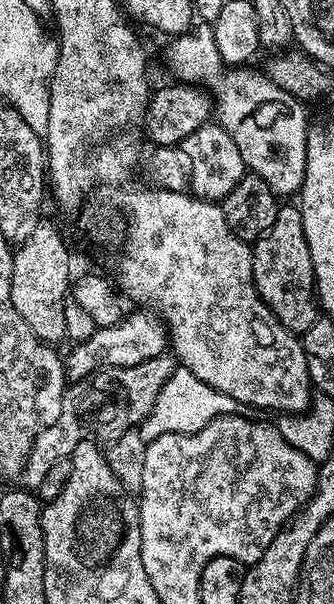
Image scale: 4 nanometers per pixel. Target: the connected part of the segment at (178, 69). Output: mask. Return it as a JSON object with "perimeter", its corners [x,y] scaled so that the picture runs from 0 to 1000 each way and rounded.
{"perimeter":[[[602,43],[602,48],[569,50],[545,58],[515,61],[494,79],[494,106],[518,118],[515,131],[548,139],[584,139],[614,146],[644,159],[644,199],[665,212],[704,228],[704,242],[716,242],[716,255],[728,255],[737,280],[754,290],[787,295],[799,308],[832,328],[886,326],[907,308],[907,288],[919,281],[919,215],[931,204],[913,194],[916,174],[886,166],[859,149],[823,142],[784,118],[763,119],[751,109],[689,109],[668,103],[656,89],[656,76],[644,76],[638,48]]]}

